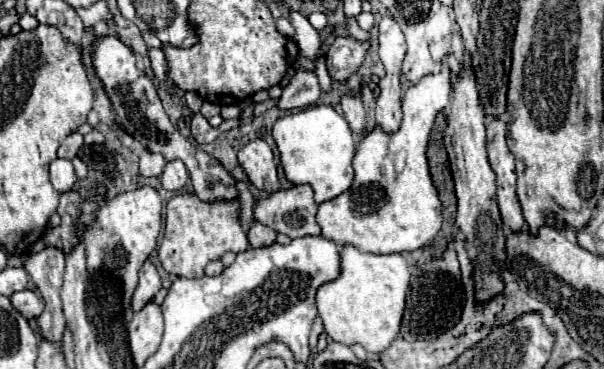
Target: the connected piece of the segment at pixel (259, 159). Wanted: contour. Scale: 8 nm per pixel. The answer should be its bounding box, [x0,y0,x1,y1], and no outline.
[238,139,282,193]

